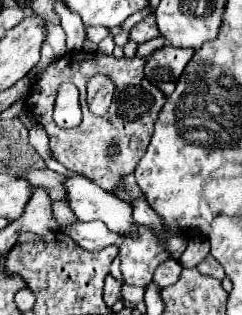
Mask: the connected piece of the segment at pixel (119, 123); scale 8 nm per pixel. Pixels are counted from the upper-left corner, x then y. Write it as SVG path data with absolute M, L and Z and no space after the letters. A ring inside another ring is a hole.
M84 50L66 52L62 58L52 62L44 70L44 74L40 74L38 82L32 86L26 98L26 108L34 114L38 124L42 124L50 136L52 156L60 164L64 164L70 172L82 174L110 192L116 190L120 178L124 178L126 174L132 174L134 168L138 166L152 138L152 128L154 128L158 112L162 110L162 102L166 102L166 96L144 78L144 62L146 60L136 58L136 56L132 60L126 60L126 58L118 60L114 56L104 56L98 52L84 52ZM94 74L106 74L116 86L112 106L104 116L94 116L86 104L86 82ZM62 82L72 82L80 90L80 104L82 104L84 118L80 126L70 128L70 130L56 126L52 120L56 90ZM112 142L116 142L122 148L122 154L116 160L110 160L106 156L106 150Z

